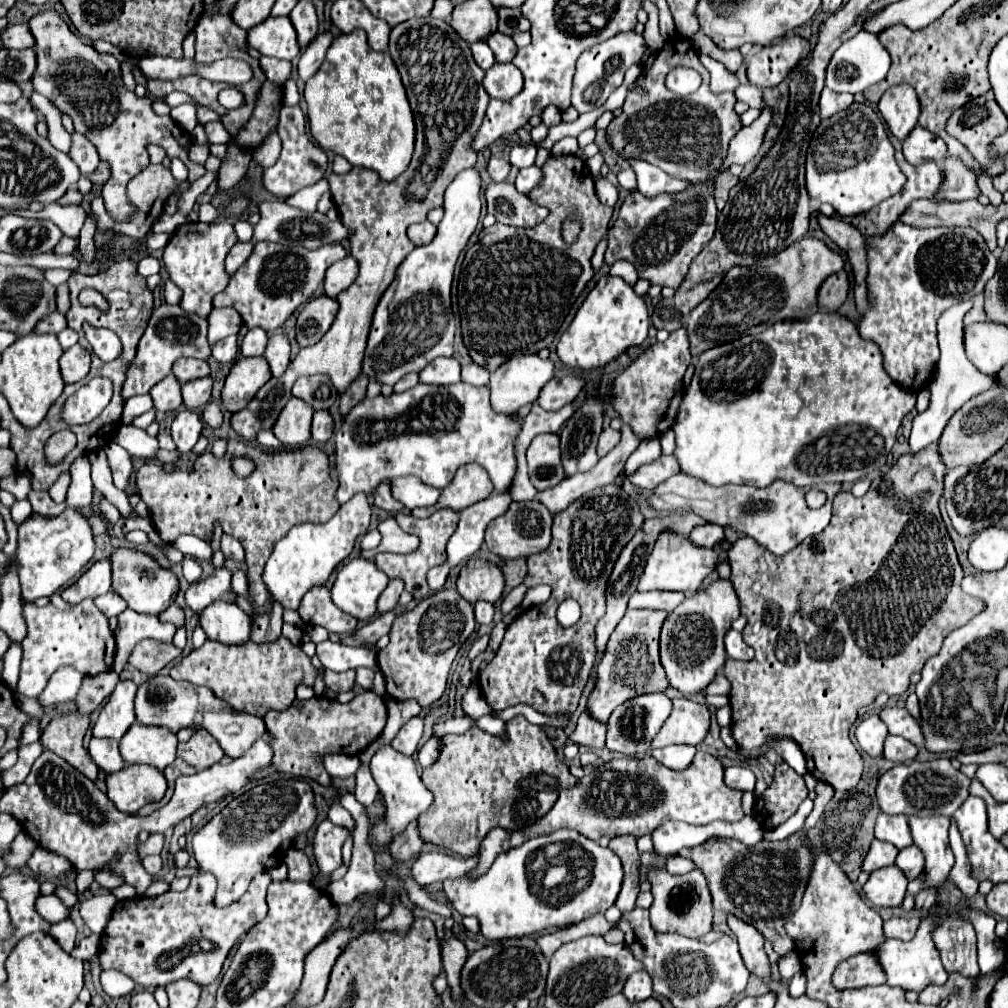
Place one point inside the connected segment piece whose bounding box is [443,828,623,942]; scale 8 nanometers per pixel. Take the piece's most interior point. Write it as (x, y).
(509, 902)

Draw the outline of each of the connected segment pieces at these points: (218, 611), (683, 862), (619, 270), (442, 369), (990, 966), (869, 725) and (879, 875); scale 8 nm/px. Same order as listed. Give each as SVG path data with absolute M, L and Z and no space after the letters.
M217 600L207 606L199 616L199 624L209 640L217 640L223 644L243 644L249 640L249 614L225 600Z
M671 854L665 858L665 868L671 872L671 874L685 874L689 870L695 868L695 864L691 864L691 860L679 856L679 854Z
M617 260L611 268L609 268L611 274L617 274L617 276L627 276L627 284L635 284L639 280L639 274L637 274L637 268L633 262L629 260Z
M435 358L419 372L419 382L423 384L455 384L459 382L459 362L455 358Z
M963 908L959 912L963 918L971 920L977 932L977 954L979 954L979 968L981 974L991 974L997 968L1001 968L1007 960L1007 944L1001 950L1001 940L995 936L995 918L987 916L983 912L971 912L969 908Z
M871 714L863 718L855 730L855 738L863 752L869 756L881 756L883 754L883 742L887 738L887 726L879 720L877 714Z
M893 864L871 872L869 880L863 886L863 892L873 906L893 908L901 906L907 892L907 882L909 880L905 878L905 874Z

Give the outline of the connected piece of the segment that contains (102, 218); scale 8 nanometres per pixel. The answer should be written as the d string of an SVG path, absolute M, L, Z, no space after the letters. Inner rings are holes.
M149 164L143 172L139 172L129 184L127 184L127 198L129 202L135 206L135 212L129 216L129 220L125 220L123 224L113 220L113 216L109 216L109 212L105 210L105 202L101 196L97 196L93 202L91 202L91 210L93 214L97 216L97 231L106 232L106 231L124 231L124 234L127 235L141 235L144 238L151 230L153 222L161 216L163 212L163 204L165 200L173 194L173 190L179 190L179 192L187 192L191 188L191 182L185 180L185 182L179 182L173 178L171 170L163 164Z

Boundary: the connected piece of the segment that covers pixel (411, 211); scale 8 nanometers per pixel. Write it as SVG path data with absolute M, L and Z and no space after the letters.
M427 16L427 20L407 20L405 24L393 26L387 50L389 50L389 54L391 54L391 58L393 58L393 62L395 62L401 78L403 78L403 86L407 90L407 98L409 98L409 104L411 104L411 110L415 116L417 140L415 140L415 152L413 152L411 164L393 182L383 182L375 170L365 170L359 166L355 166L351 172L347 172L343 176L331 174L327 178L329 190L333 194L333 202L335 202L339 216L341 216L341 222L349 230L349 252L359 262L359 276L347 290L343 290L337 296L337 302L341 308L339 308L339 314L337 314L333 326L323 336L323 340L319 340L319 344L315 344L315 346L301 348L297 358L289 364L287 372L281 378L271 378L255 394L255 398L253 398L255 402L251 400L241 412L231 416L231 426L243 440L255 440L257 430L273 428L279 412L283 410L285 400L291 398L291 388L299 377L327 374L331 378L331 382L335 384L339 394L343 394L353 384L353 380L361 374L363 352L367 346L367 336L371 330L375 308L377 308L383 292L393 282L397 266L415 248L405 234L407 226L415 224L415 222L425 222L427 214L431 210L441 208L443 206L443 194L445 194L445 188L449 186L449 182L459 172L463 172L465 168L475 166L477 152L471 148L471 144L475 140L475 134L479 132L479 126L483 124L485 110L487 110L487 104L491 98L483 88L483 74L485 72L475 64L469 44L461 36L457 36L457 32L445 20L437 20L437 18Z

